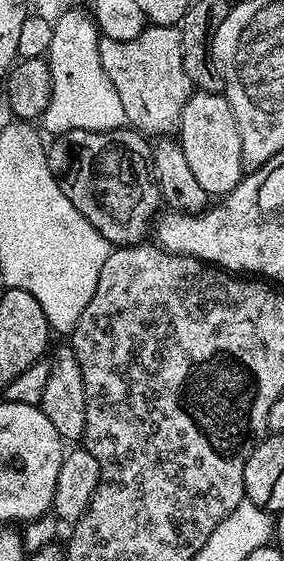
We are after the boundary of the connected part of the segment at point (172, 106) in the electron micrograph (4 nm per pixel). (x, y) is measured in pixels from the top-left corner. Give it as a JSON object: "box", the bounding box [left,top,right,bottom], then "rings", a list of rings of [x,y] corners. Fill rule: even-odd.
{"box":[99,25,193,136],"rings":[[[148,25],[136,38],[118,42],[112,38],[100,37],[99,55],[105,68],[105,76],[117,88],[117,96],[121,96],[121,104],[125,107],[125,116],[134,129],[144,135],[171,136],[179,129],[179,121],[183,115],[185,104],[193,93],[189,76],[185,72],[183,59],[183,32],[178,25],[152,26]]]}

